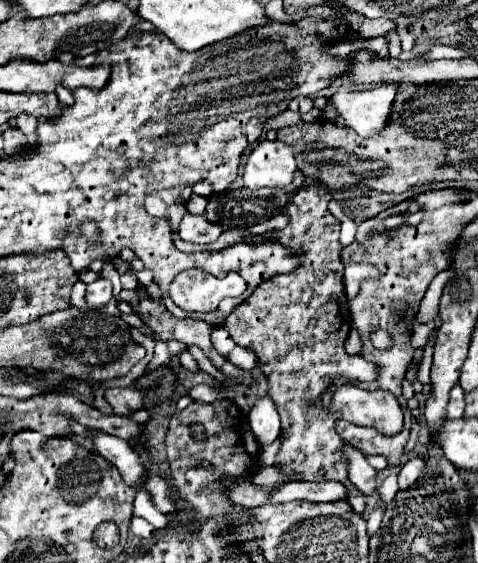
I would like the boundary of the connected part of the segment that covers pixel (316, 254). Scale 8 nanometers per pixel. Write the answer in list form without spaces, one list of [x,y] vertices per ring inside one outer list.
[[[320,185],[302,187],[286,205],[286,217],[290,219],[288,227],[272,237],[258,237],[252,241],[252,245],[278,241],[302,259],[292,273],[274,275],[268,281],[260,283],[254,293],[226,317],[224,327],[238,345],[256,353],[258,365],[268,379],[268,397],[274,401],[282,417],[282,445],[274,465],[284,473],[284,479],[276,483],[276,487],[288,481],[340,481],[346,487],[346,499],[358,497],[358,501],[348,501],[352,509],[356,513],[364,513],[366,501],[362,501],[360,489],[348,479],[348,459],[342,453],[344,441],[334,429],[334,417],[330,417],[330,413],[322,413],[322,409],[314,409],[314,405],[318,407],[320,393],[326,391],[326,387],[330,387],[332,379],[336,379],[338,375],[346,375],[356,381],[374,381],[378,375],[378,369],[372,363],[366,363],[360,355],[346,355],[344,351],[344,339],[350,331],[350,313],[344,293],[344,265],[340,261],[340,221],[328,211],[330,199],[330,191],[322,189]]]

